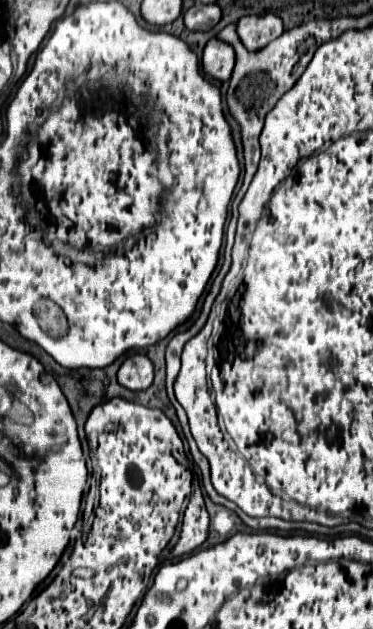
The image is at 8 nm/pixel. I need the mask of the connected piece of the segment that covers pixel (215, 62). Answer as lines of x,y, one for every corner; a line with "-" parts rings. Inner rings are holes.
212,38
206,48
204,48
204,56
202,56
202,68
216,80
224,82
230,80
232,76
232,68
234,68
234,48
228,42
222,42
218,38

